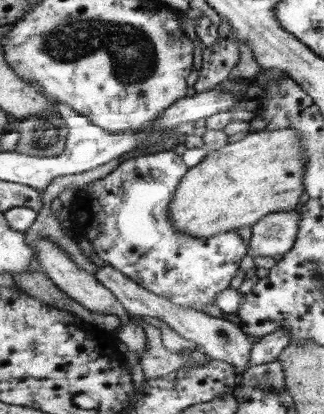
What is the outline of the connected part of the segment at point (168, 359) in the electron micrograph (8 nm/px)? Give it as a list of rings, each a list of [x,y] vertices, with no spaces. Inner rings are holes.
[[[131,321],[141,325],[146,332],[145,354],[140,358],[145,380],[153,377],[163,377],[175,370],[189,367],[189,362],[191,362],[189,357],[181,355],[180,351],[170,352],[165,349],[163,343],[161,343],[161,329],[150,323],[145,323],[145,321]]]

